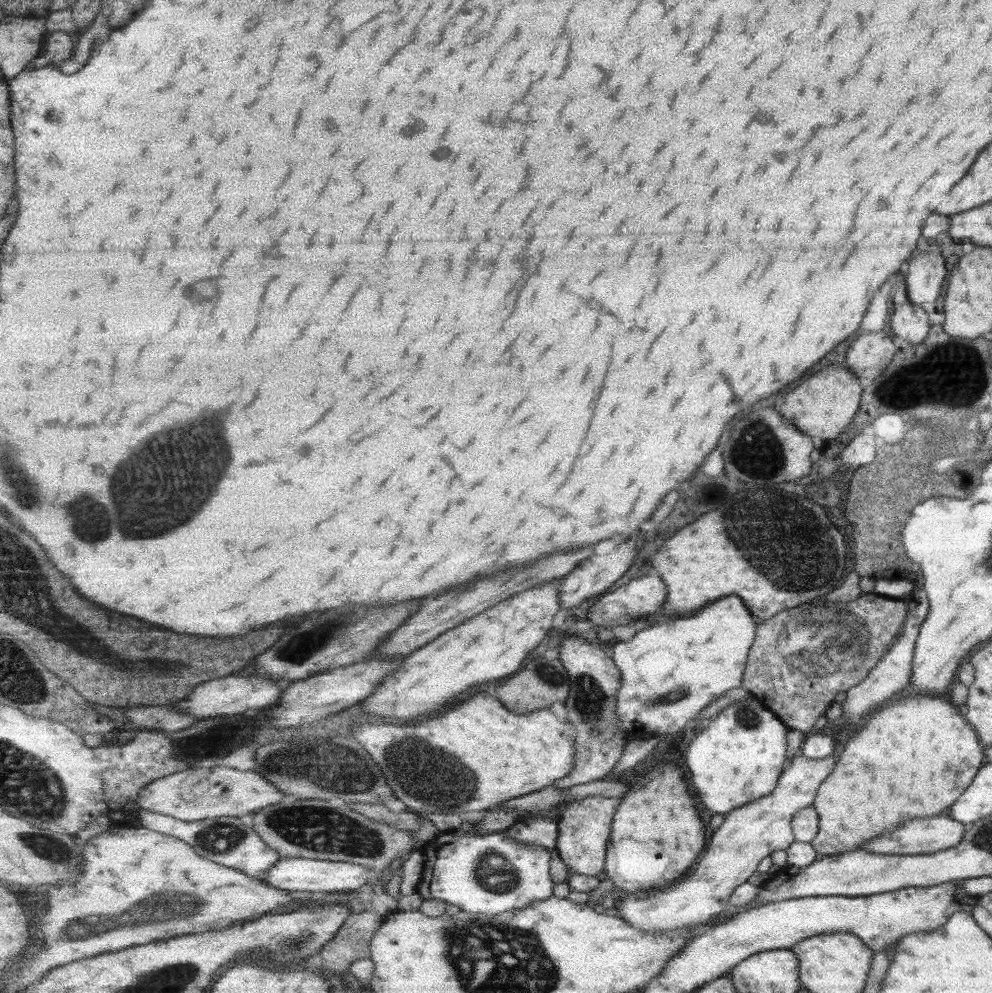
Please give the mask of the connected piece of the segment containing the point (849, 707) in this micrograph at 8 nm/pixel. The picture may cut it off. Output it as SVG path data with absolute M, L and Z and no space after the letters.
M917 582L917 584L919 586L916 586L907 596L899 598L906 606L906 617L900 632L867 673L867 676L861 682L845 691L846 697L841 703L843 713L837 720L845 720L850 726L852 724L860 725L871 712L907 686L916 636L918 635L920 624L927 614L929 605L921 582Z

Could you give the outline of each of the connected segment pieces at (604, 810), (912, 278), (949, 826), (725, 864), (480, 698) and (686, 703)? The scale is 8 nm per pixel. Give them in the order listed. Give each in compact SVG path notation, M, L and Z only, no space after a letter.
M592 794L583 799L571 800L568 806L560 812L557 851L570 873L597 876L604 871L605 852L607 852L607 842L611 836L611 824L613 824L613 817L619 806L621 806L621 798L607 798Z
M938 249L935 254L923 254L909 260L909 272L904 282L909 303L921 306L938 297L941 284L945 280L943 264L943 256Z
M938 815L937 817L926 817L909 819L903 822L903 826L899 826L897 830L893 830L893 838L889 836L879 836L879 838L871 838L866 840L857 849L867 851L875 854L888 855L913 855L913 854L929 854L930 852L939 852L946 848L953 848L961 840L964 831L964 825L959 822L951 820L945 815Z
M796 753L789 766L785 768L777 779L777 785L767 796L757 798L748 802L748 805L741 806L740 809L734 809L729 814L725 814L725 820L713 831L708 849L700 853L700 858L696 866L691 870L689 878L679 880L665 889L655 889L648 892L648 895L638 896L635 894L625 894L621 896L619 914L622 919L630 922L633 926L644 931L652 933L668 933L675 929L694 929L695 925L705 925L707 921L717 918L719 914L730 910L728 900L733 889L745 883L757 868L757 864L765 856L769 856L775 850L785 850L793 841L791 830L791 817L801 808L812 807L812 802L821 782L831 773L837 761L837 754L821 758L821 760L807 760L805 756Z
M481 692L465 702L458 702L453 704L455 708L447 710L443 716L439 714L437 718L429 718L425 722L413 724L413 726L395 726L395 724L361 724L353 728L353 736L357 738L357 742L361 742L361 746L369 752L371 758L375 758L375 762L385 770L385 778L389 779L391 788L396 796L409 807L412 811L416 811L419 815L428 813L441 813L441 814L458 814L461 817L465 815L482 815L482 813L491 810L491 806L497 803L507 802L511 798L519 798L523 794L541 790L546 786L554 786L558 780L571 775L571 771L575 769L575 738L570 735L569 725L561 720L551 709L543 708L535 710L527 714L517 714L504 705L501 699L489 696L487 692Z
M737 596L721 598L721 602L710 602L713 606L704 606L705 610L698 610L693 616L677 618L675 622L659 622L651 627L642 629L633 636L631 642L619 642L613 650L613 658L617 658L616 665L622 674L621 694L617 700L621 710L621 729L626 737L632 741L635 737L665 736L683 732L691 728L695 716L709 706L713 700L719 698L726 690L741 687L742 674L748 660L752 642L755 636L756 624L751 619L749 611Z

